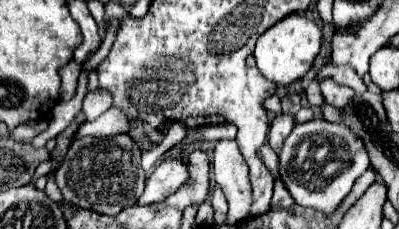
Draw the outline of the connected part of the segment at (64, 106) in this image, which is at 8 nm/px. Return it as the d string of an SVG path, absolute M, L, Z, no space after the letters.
M96 50L90 52L82 64L82 71L78 79L78 86L75 96L73 96L69 102L63 102L63 100L61 100L61 102L55 106L55 110L51 112L51 118L49 118L49 128L47 128L45 132L41 132L39 136L35 136L31 144L39 146L39 148L41 148L41 146L45 146L45 144L47 144L47 140L55 138L59 132L63 132L63 130L67 128L67 124L75 118L75 112L81 111L82 102L87 94L89 82L88 75L84 71L85 64L95 52Z

